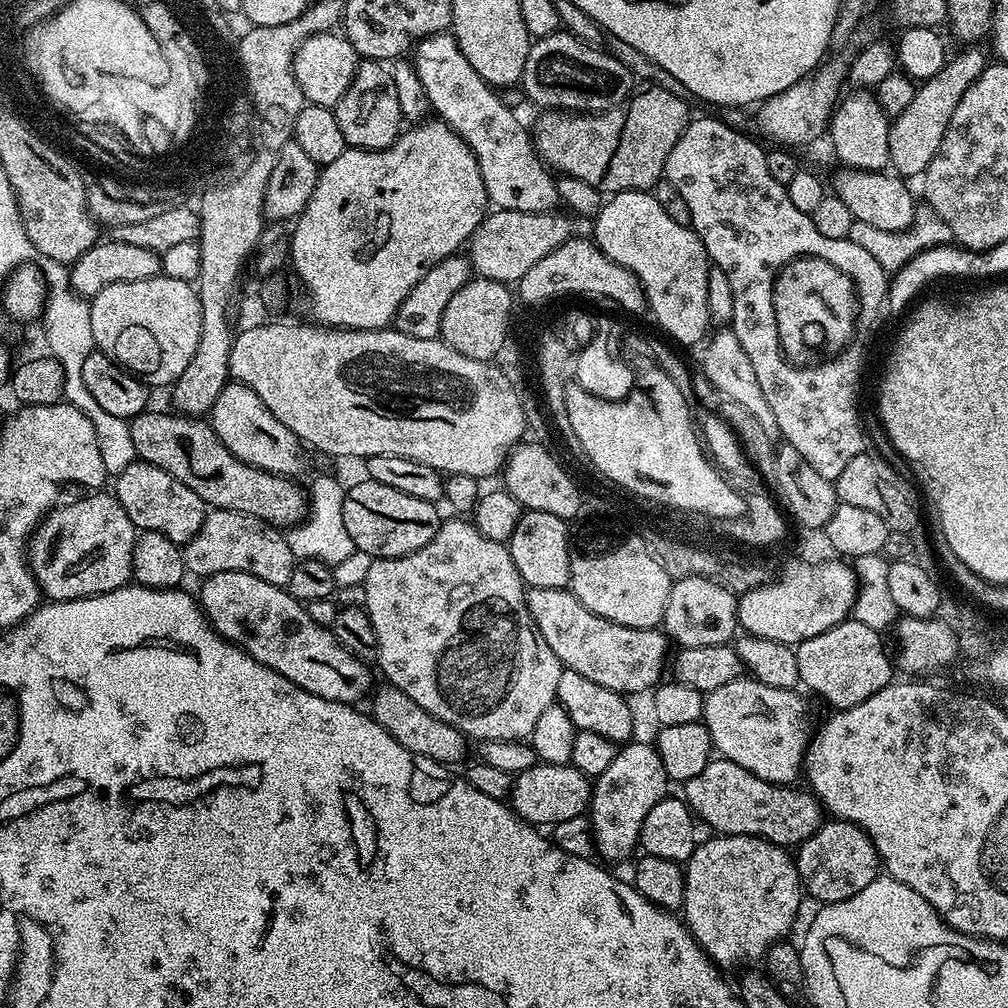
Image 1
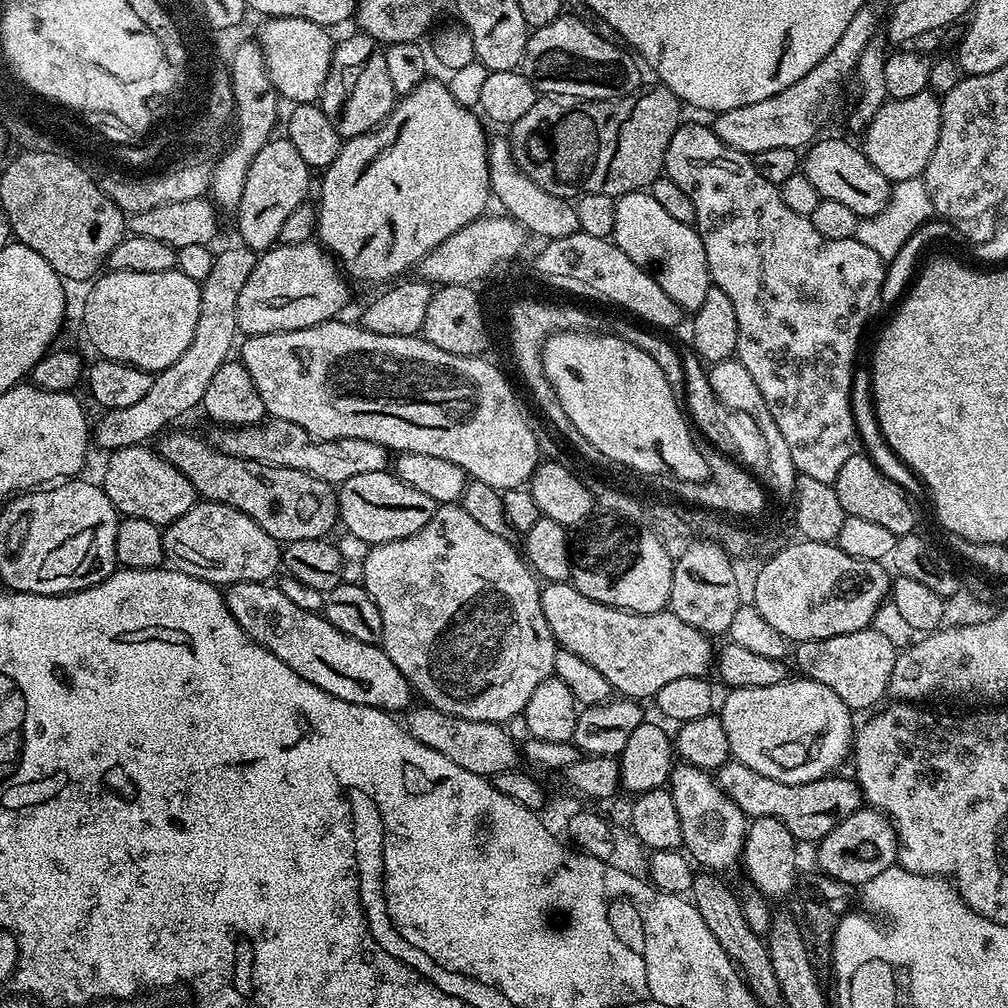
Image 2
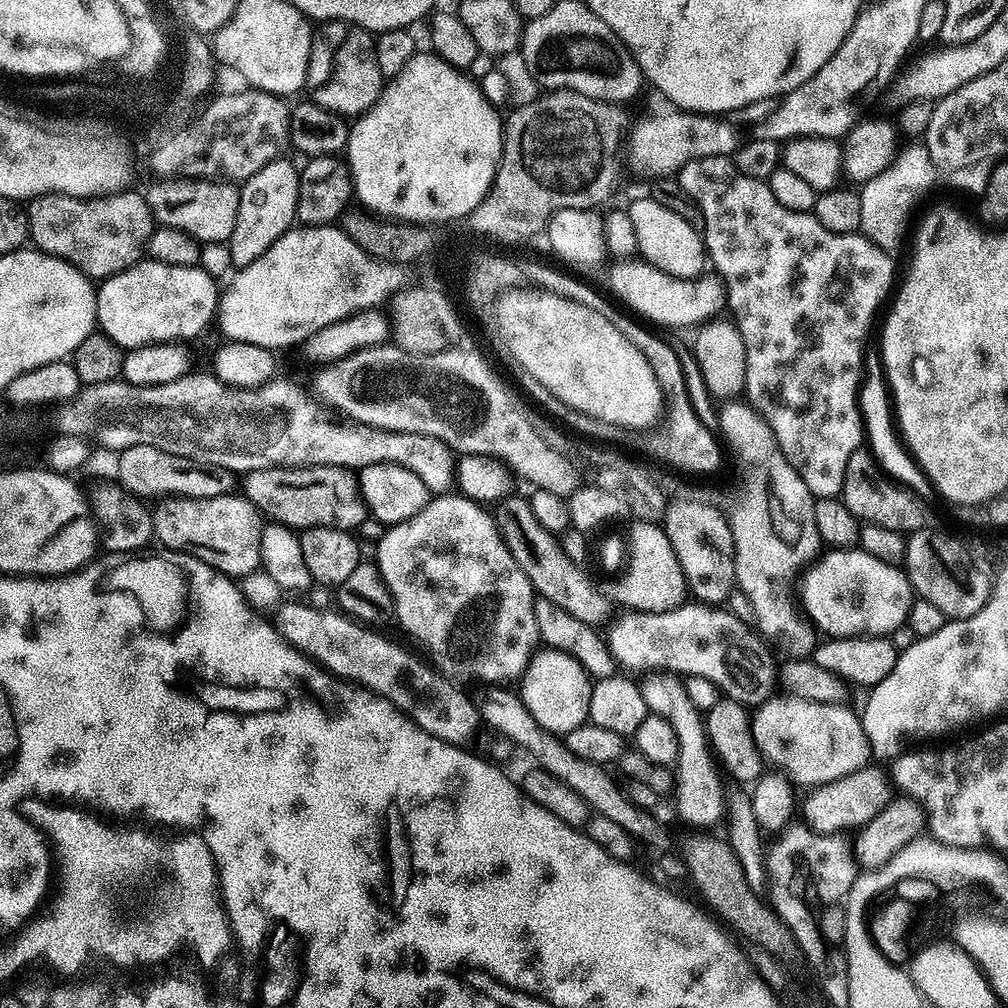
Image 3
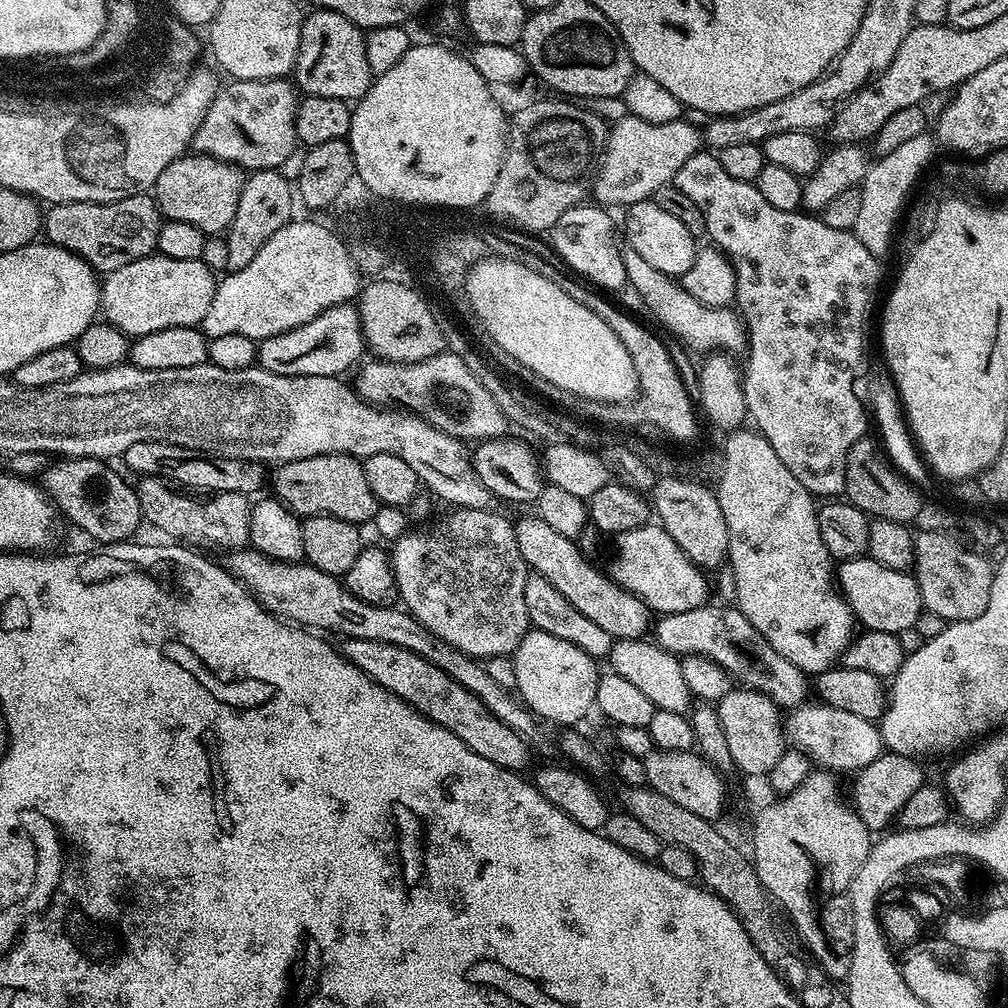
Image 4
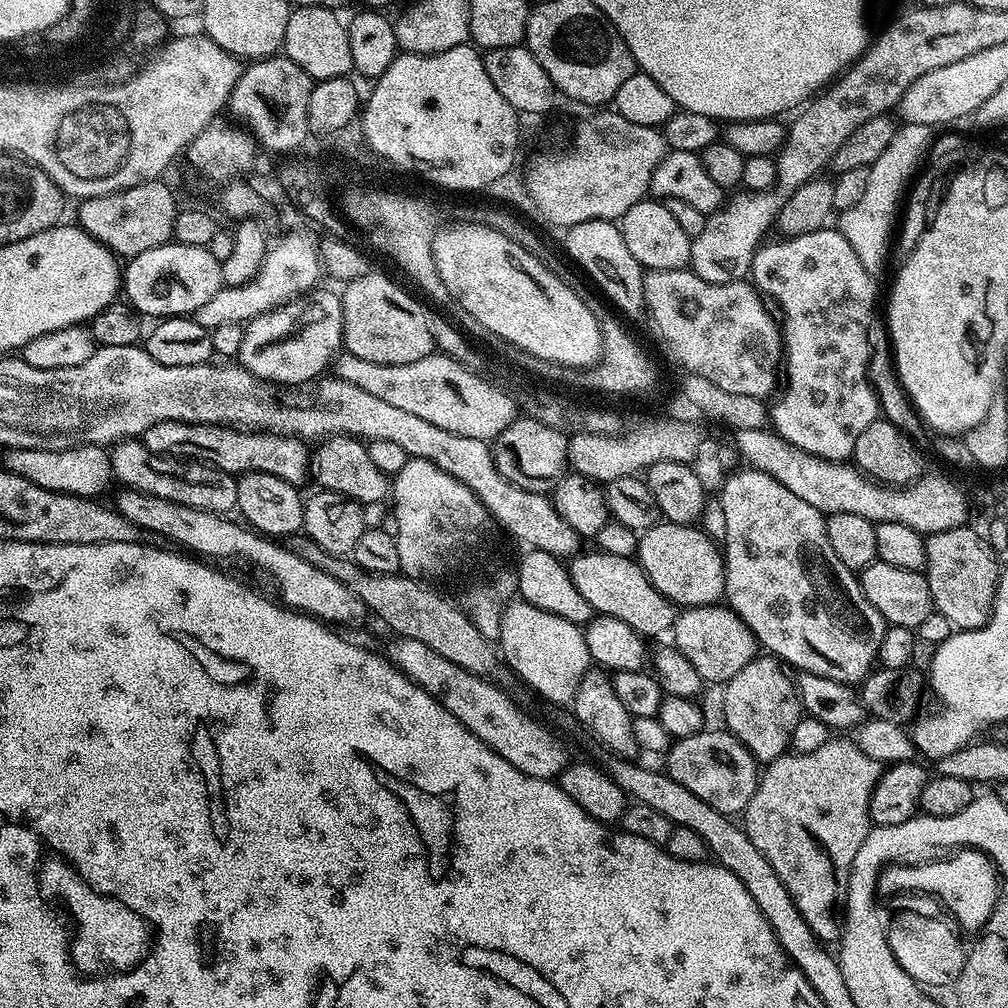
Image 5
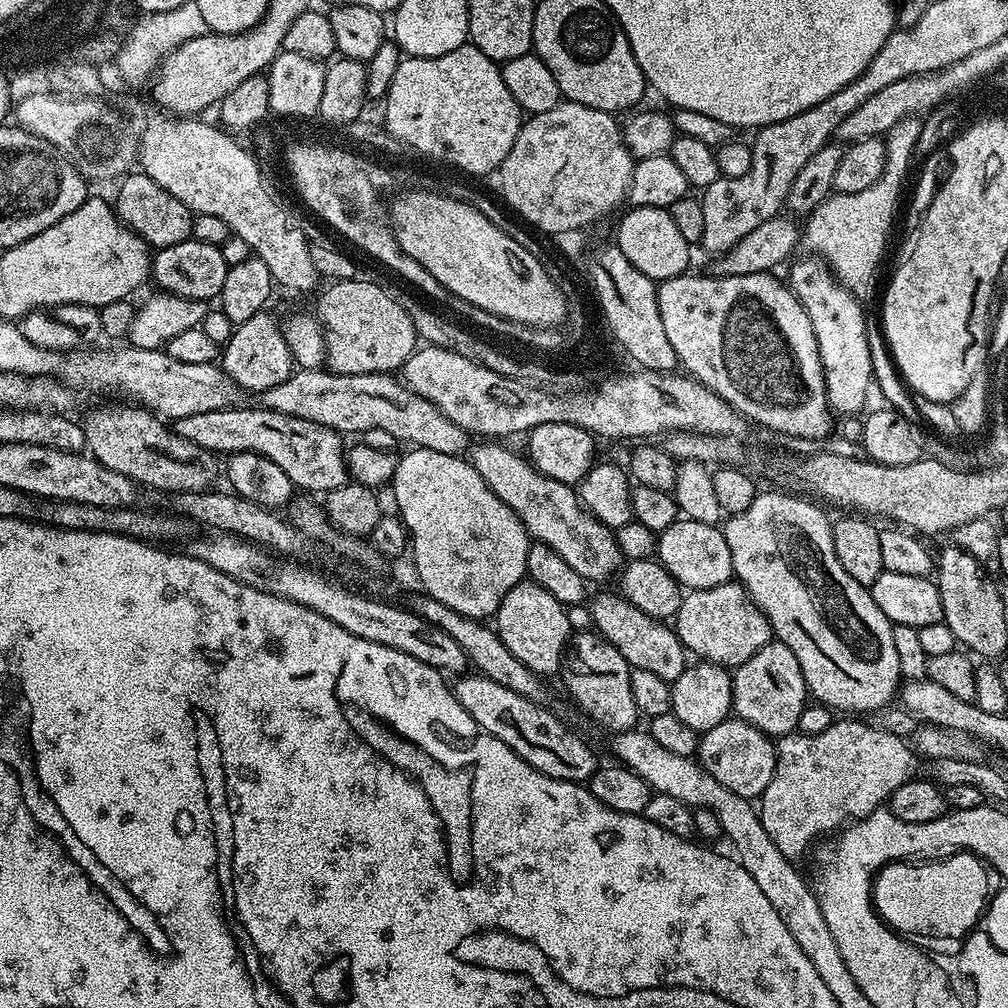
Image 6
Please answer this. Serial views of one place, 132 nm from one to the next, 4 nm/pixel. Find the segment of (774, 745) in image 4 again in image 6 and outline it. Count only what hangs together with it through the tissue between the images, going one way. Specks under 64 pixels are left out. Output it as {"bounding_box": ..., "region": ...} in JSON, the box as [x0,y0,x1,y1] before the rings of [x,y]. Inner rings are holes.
{"bounding_box":[732,639,809,738],"region":[[[778,639],[762,646],[762,650],[754,654],[754,658],[742,662],[739,668],[732,672],[732,712],[739,719],[773,738],[797,731],[798,718],[809,696],[802,666],[798,666],[794,650],[790,650],[790,646]]]}

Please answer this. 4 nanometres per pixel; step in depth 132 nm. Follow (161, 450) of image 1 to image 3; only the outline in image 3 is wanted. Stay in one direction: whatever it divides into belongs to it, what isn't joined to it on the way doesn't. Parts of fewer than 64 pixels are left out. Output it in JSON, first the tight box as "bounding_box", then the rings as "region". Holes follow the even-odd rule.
{"bounding_box":[242,466,366,530],"region":[[[314,466],[304,468],[267,468],[243,473],[244,488],[242,495],[257,508],[271,523],[284,524],[293,530],[305,528],[342,528],[356,530],[366,520],[364,500],[360,497],[357,477],[347,468],[338,466]]]}

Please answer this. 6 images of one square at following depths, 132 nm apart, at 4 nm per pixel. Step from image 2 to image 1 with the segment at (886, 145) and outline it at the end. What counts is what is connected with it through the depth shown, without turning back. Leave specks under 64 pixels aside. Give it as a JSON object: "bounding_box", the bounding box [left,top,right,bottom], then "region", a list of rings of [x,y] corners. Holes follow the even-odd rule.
{"bounding_box":[890,46,986,177],"region":[[[976,46],[965,47],[961,56],[948,60],[944,68],[938,70],[938,74],[917,87],[914,102],[910,102],[910,106],[906,106],[906,110],[902,110],[902,114],[891,121],[890,164],[901,177],[923,177],[934,154],[938,154],[938,146],[942,146],[946,126],[950,126],[950,118],[954,118],[958,102],[962,102],[962,94],[966,94],[969,86],[984,73],[986,59],[978,49]]]}

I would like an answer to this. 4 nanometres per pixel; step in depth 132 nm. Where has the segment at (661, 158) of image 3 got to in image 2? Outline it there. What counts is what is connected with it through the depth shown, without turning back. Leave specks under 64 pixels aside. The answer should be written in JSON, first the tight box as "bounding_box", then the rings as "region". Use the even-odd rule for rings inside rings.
{"bounding_box":[711,4,878,156],"region":[[[865,4],[851,18],[845,33],[838,38],[833,50],[830,50],[809,73],[804,74],[803,78],[786,90],[780,91],[774,98],[719,113],[713,119],[716,121],[711,121],[712,131],[718,138],[722,138],[722,142],[726,142],[726,146],[751,156],[765,150],[774,150],[775,147],[786,146],[797,150],[807,147],[817,137],[816,122],[827,94],[837,88],[844,76],[849,77],[855,71],[862,50],[869,44],[870,38],[877,35],[877,26],[878,16],[875,10],[870,4]]]}

